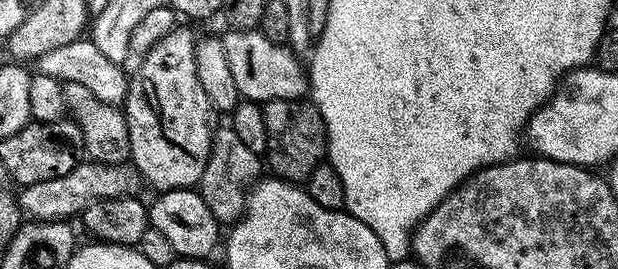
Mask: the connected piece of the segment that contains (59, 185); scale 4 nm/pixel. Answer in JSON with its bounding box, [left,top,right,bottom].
[18,161,141,220]

